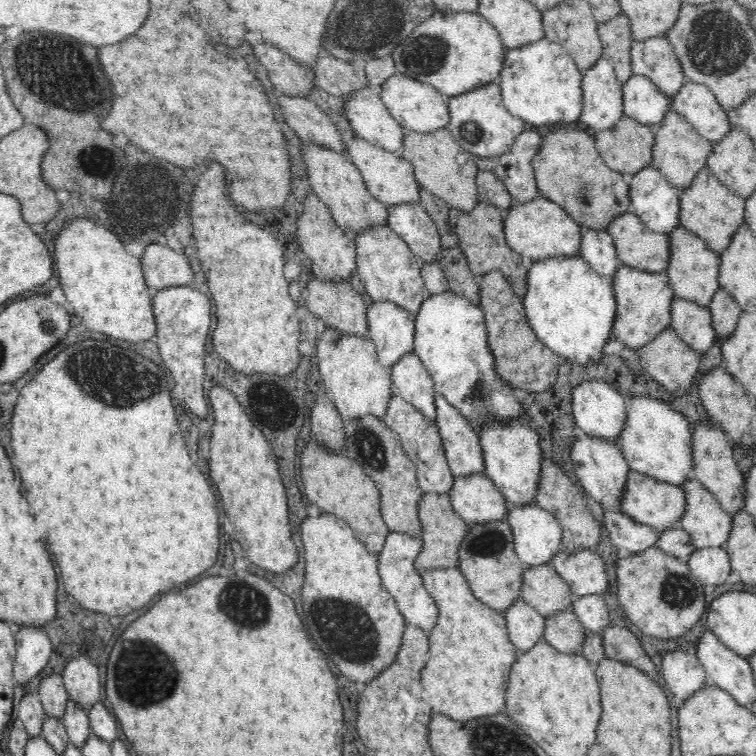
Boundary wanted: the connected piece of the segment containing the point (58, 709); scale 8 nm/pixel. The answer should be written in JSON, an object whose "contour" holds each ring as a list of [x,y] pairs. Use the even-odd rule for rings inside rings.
{"contour":[[[61,673],[46,676],[38,684],[38,696],[44,707],[46,716],[62,719],[69,699],[68,691],[65,689]]]}

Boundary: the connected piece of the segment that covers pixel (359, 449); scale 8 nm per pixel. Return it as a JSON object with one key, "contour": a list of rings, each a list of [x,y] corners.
{"contour":[[[372,414],[344,420],[344,424],[344,449],[341,453],[360,464],[369,478],[376,483],[376,488],[380,491],[380,512],[386,526],[392,532],[404,532],[418,538],[421,524],[417,518],[417,501],[420,500],[423,490],[417,481],[416,465],[406,454],[400,437],[382,418]]]}

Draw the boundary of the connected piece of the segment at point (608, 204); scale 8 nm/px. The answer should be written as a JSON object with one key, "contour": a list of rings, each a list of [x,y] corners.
{"contour":[[[575,127],[549,131],[542,137],[536,156],[532,158],[533,174],[536,175],[536,186],[539,194],[558,204],[582,227],[594,230],[607,230],[608,224],[621,213],[631,211],[628,184],[624,183],[622,174],[612,170],[596,150],[595,141],[585,130]]]}

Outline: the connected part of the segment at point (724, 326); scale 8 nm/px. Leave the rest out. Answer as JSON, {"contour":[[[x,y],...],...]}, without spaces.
{"contour":[[[720,288],[713,294],[708,308],[711,313],[713,328],[718,337],[724,338],[732,334],[742,312],[741,307],[734,301],[734,298],[726,290]]]}

